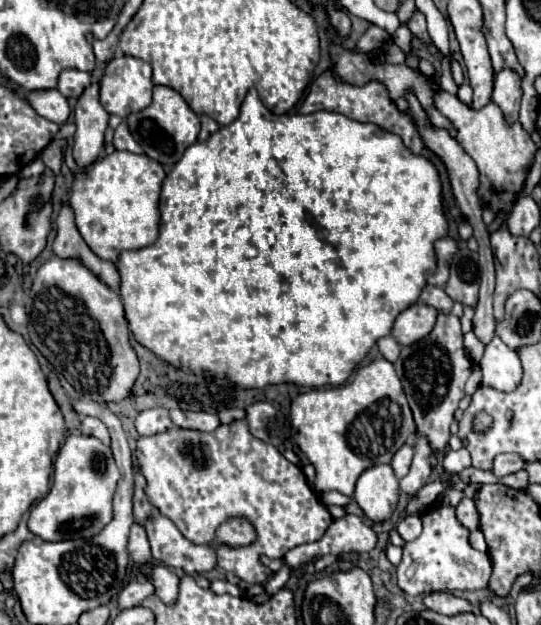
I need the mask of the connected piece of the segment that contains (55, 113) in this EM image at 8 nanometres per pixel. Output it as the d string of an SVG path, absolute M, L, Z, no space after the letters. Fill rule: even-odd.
M41 90L41 92L29 92L29 104L33 106L33 110L55 122L55 124L65 124L69 114L71 114L71 108L67 104L67 100L59 94L59 90Z

